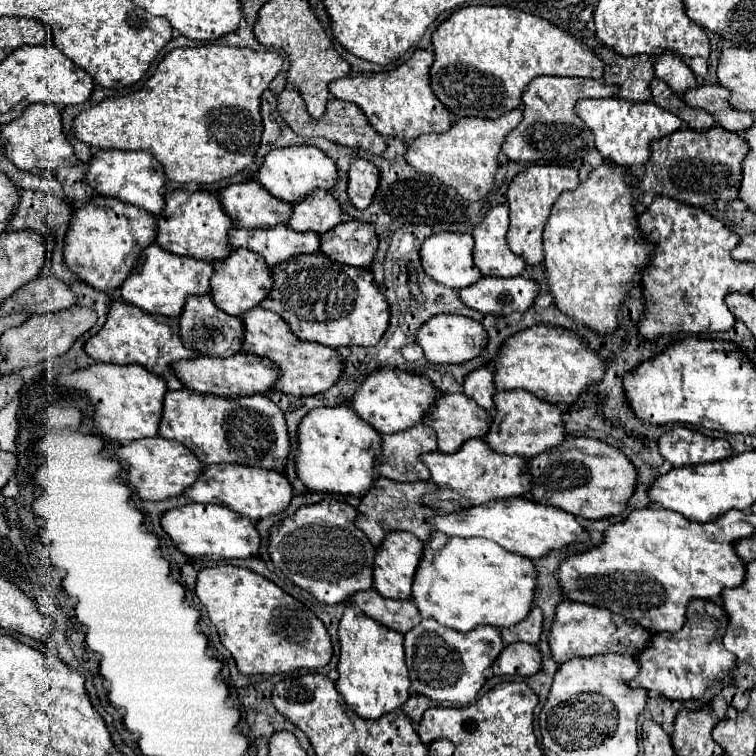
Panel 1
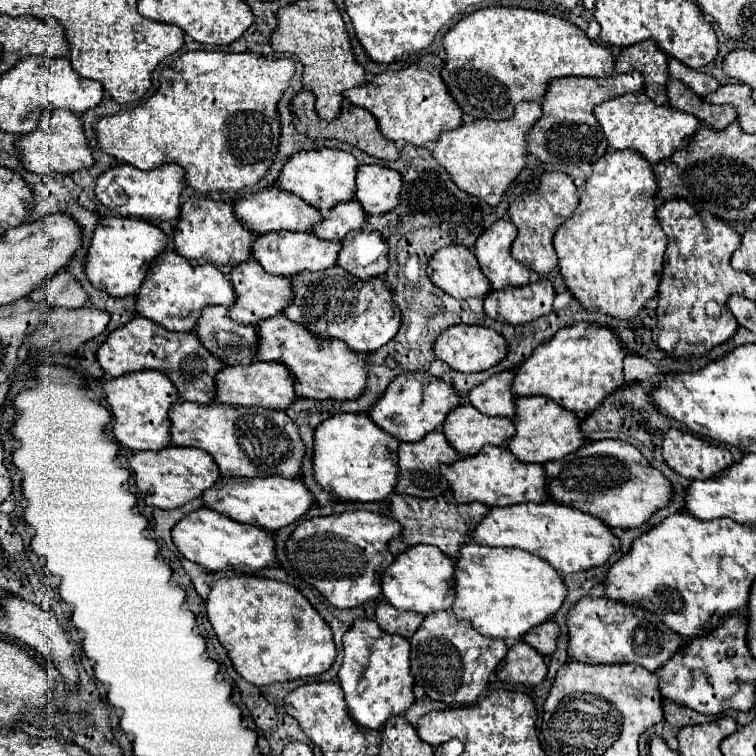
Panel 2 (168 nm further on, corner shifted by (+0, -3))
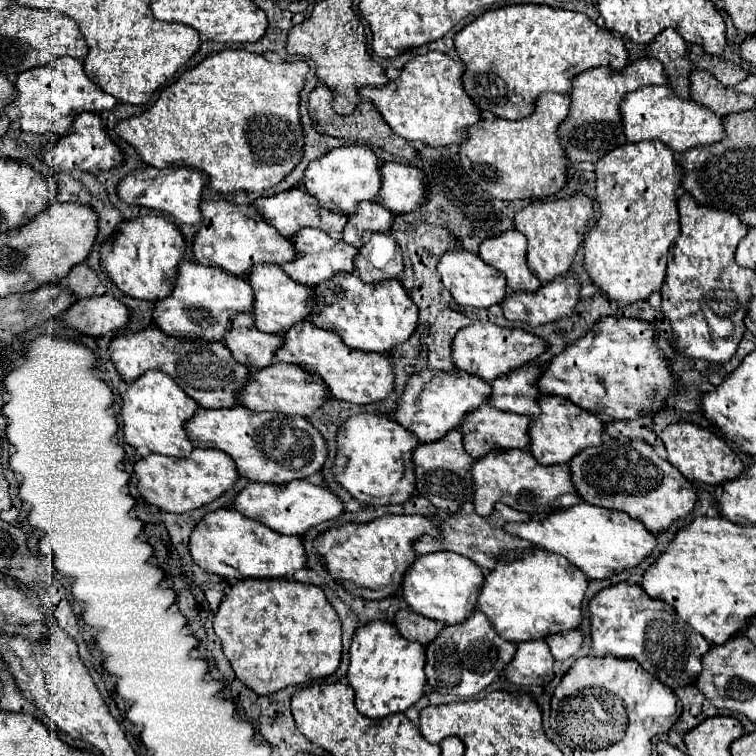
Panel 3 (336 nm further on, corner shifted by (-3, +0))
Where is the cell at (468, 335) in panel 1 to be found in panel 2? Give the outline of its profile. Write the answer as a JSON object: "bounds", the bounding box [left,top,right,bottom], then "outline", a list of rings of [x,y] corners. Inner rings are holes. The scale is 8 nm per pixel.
{"bounds":[435,325,509,373],"outline":[[[455,325],[455,327],[449,327],[445,333],[441,333],[435,341],[437,359],[445,361],[447,365],[451,365],[455,371],[461,371],[461,373],[485,371],[497,365],[503,357],[507,357],[507,353],[509,353],[509,345],[505,343],[505,339],[497,331],[487,329],[487,327]]]}

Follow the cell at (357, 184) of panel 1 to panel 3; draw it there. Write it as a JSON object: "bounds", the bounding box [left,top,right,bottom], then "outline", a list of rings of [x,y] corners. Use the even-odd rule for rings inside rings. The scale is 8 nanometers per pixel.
{"bounds":[376,162,426,214],"outline":[[[386,162],[380,166],[382,188],[376,196],[376,202],[394,214],[406,214],[426,200],[426,190],[422,182],[422,172],[418,168]]]}

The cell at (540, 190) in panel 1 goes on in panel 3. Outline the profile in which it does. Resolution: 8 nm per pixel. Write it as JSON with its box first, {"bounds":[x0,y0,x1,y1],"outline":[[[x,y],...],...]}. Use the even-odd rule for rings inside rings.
{"bounds":[514,194,594,284],"outline":[[[572,194],[560,200],[534,200],[516,214],[514,228],[528,240],[526,264],[542,284],[568,272],[592,218],[594,208],[590,198],[584,194]]]}

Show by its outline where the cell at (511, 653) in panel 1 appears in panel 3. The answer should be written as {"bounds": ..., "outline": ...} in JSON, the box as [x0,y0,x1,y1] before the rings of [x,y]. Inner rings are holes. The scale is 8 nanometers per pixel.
{"bounds":[506,640,554,686],"outline":[[[544,640],[520,642],[516,656],[506,666],[506,678],[520,686],[546,686],[554,678],[554,658]]]}

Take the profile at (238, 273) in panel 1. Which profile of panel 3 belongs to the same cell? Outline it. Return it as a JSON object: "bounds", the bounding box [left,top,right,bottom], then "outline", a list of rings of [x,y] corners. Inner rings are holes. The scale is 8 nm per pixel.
{"bounds":[248,264,314,334],"outline":[[[276,264],[252,266],[250,274],[248,274],[248,282],[250,282],[252,290],[254,290],[254,310],[252,310],[254,326],[258,326],[258,330],[262,330],[262,332],[280,334],[286,328],[290,328],[292,324],[308,318],[308,314],[314,308],[314,290],[294,282]]]}

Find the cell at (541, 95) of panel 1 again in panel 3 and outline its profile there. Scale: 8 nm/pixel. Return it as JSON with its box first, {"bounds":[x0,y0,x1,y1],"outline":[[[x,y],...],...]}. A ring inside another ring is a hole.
{"bounds":[558,58,666,198],"outline":[[[642,58],[632,62],[626,70],[610,70],[610,68],[590,68],[584,70],[582,74],[572,78],[572,90],[570,90],[570,112],[566,120],[558,126],[558,142],[562,144],[562,150],[566,152],[566,158],[570,162],[568,174],[570,174],[570,184],[562,194],[574,194],[582,192],[588,198],[594,198],[594,174],[592,172],[580,172],[574,166],[588,166],[600,160],[604,154],[612,152],[614,148],[626,144],[626,138],[622,134],[622,124],[620,124],[620,102],[628,92],[634,92],[644,86],[654,86],[654,84],[664,84],[666,74],[662,64],[658,64],[654,58]]]}

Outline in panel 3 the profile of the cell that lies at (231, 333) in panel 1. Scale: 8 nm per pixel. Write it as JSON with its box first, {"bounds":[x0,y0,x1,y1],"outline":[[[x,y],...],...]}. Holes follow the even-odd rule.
{"bounds":[224,312,282,370],"outline":[[[240,312],[232,318],[224,340],[234,360],[250,370],[270,366],[274,362],[274,350],[282,346],[280,334],[266,334],[254,328],[254,318],[250,318],[250,312]]]}

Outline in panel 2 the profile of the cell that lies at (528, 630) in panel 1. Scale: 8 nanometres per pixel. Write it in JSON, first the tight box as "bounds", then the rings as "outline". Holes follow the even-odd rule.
{"bounds":[523,621,559,655],"outline":[[[545,621],[543,625],[531,629],[523,641],[535,647],[543,655],[551,655],[557,649],[557,639],[559,639],[559,625],[555,621]]]}

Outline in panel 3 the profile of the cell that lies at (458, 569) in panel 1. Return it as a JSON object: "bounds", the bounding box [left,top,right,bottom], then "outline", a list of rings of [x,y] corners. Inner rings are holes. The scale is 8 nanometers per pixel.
{"bounds":[476,548,588,644],"outline":[[[528,548],[522,554],[522,558],[498,562],[496,568],[484,576],[476,608],[482,614],[486,614],[486,618],[490,620],[492,628],[498,632],[500,638],[518,644],[518,642],[536,640],[536,638],[544,638],[548,634],[576,628],[582,618],[580,606],[582,606],[586,586],[588,586],[588,578],[584,578],[584,574],[574,564],[570,564],[566,558],[550,554],[542,548]]]}

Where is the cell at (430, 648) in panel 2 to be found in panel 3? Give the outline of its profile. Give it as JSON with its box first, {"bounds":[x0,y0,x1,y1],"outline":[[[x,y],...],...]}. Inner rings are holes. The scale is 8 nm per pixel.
{"bounds":[424,610,516,698],"outline":[[[474,610],[466,622],[444,626],[442,632],[432,642],[428,642],[424,668],[428,686],[438,694],[452,694],[460,698],[476,696],[500,676],[510,658],[514,658],[514,650],[516,644],[498,638],[488,618],[482,612]]]}

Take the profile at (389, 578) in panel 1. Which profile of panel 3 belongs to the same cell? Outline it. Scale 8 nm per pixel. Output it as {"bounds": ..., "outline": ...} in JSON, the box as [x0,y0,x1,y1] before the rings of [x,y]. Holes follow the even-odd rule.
{"bounds":[402,552,482,624],"outline":[[[432,552],[418,556],[414,564],[406,570],[402,580],[402,596],[414,612],[430,620],[456,624],[466,620],[468,614],[476,608],[482,578],[482,570],[474,566],[474,562],[470,562],[466,556],[454,552]]]}

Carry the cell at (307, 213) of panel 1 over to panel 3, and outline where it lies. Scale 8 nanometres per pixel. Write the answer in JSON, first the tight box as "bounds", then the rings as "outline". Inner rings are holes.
{"bounds":[342,202,394,248],"outline":[[[358,202],[354,214],[348,216],[348,222],[342,230],[342,240],[346,240],[350,246],[358,248],[362,246],[364,232],[388,232],[390,224],[394,220],[394,214],[386,208],[382,208],[378,202]]]}

